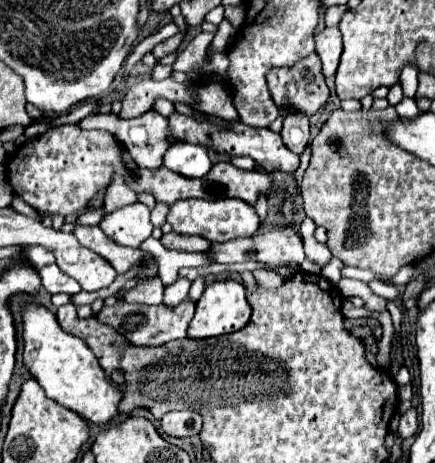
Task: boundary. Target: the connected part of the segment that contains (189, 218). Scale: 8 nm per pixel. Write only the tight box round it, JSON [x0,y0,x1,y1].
[167,199,259,243]

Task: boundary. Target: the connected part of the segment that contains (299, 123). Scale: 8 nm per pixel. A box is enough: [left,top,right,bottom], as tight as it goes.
[281,115,311,155]

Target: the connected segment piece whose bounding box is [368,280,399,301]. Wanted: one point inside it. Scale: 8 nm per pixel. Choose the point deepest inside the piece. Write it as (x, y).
(387, 291)

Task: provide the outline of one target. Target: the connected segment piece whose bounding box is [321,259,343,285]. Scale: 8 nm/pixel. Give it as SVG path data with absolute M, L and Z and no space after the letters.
M333 259L333 261L329 263L329 267L321 271L321 275L327 277L327 281L331 281L333 285L337 285L339 279L341 279L341 267L343 267L343 265L341 265L337 259Z

